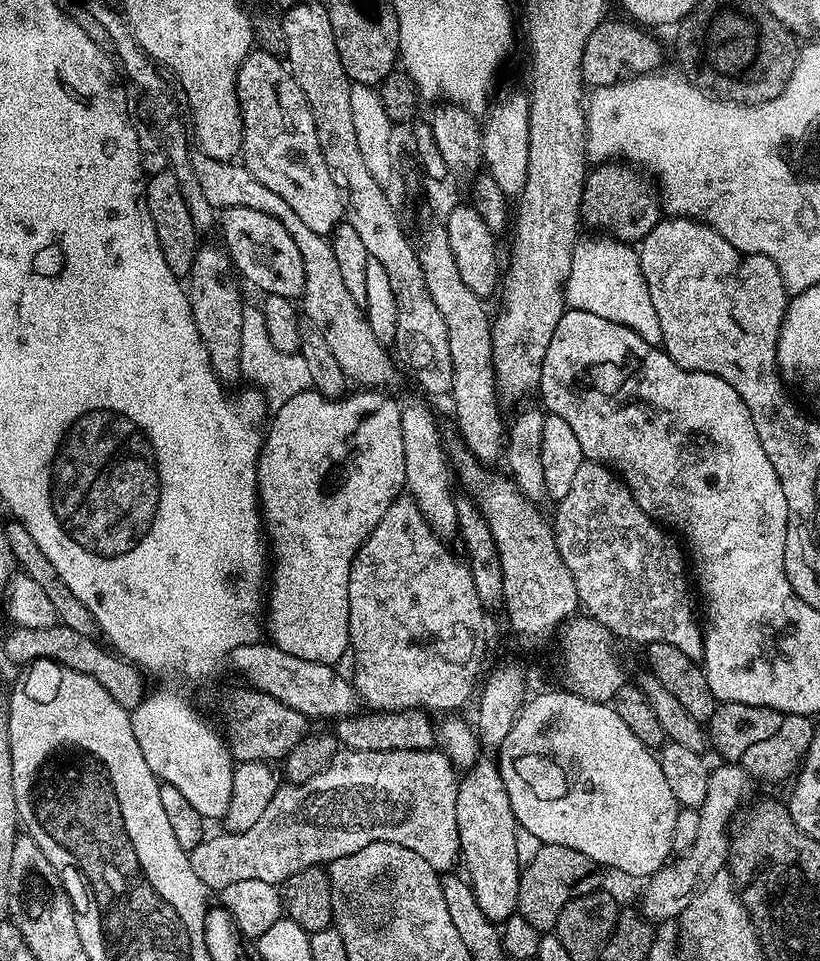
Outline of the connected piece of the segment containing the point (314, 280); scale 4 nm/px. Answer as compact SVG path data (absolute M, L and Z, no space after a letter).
M196 150L192 153L192 165L194 166L194 174L198 177L198 183L202 185L202 194L206 194L206 202L210 202L213 208L217 210L225 208L258 210L262 214L270 214L270 218L278 218L278 222L282 222L282 226L286 226L286 234L290 234L290 238L294 238L294 246L298 246L298 254L302 254L302 266L304 267L303 315L308 315L305 316L307 323L314 325L318 334L322 334L322 338L326 338L326 343L330 345L330 350L334 353L338 366L342 366L349 381L356 383L357 380L360 383L357 385L367 386L372 390L384 390L389 387L387 384L394 383L396 368L392 365L393 357L390 352L390 357L388 357L388 352L384 349L387 348L385 341L380 339L373 321L364 317L365 309L358 302L354 302L350 290L345 286L332 249L331 239L310 230L310 226L306 226L306 222L302 222L302 218L298 218L298 214L294 214L293 208L278 194L274 194L274 190L269 190L262 182L258 182L258 178L254 178L254 174L250 174L250 170L244 167L243 163L215 160L204 152Z

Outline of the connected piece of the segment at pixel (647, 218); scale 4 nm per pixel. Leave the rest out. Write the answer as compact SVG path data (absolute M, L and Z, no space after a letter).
M608 162L589 171L582 190L580 215L583 223L601 228L613 240L639 242L662 219L662 205L657 185L643 171L620 162Z

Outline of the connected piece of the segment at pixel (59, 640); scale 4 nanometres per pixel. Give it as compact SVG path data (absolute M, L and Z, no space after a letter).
M57 623L54 627L42 627L40 630L13 627L11 631L2 646L7 658L14 664L27 666L36 660L56 661L68 669L94 678L108 691L110 698L114 698L114 702L129 710L135 708L146 695L146 688L143 688L143 673L135 665L117 657L107 647L102 648L95 637L81 634L62 623Z

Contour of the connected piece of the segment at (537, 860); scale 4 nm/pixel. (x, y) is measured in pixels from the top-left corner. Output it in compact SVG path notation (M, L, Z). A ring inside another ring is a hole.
M541 844L538 854L534 854L534 858L530 858L530 862L523 865L518 886L516 912L522 918L526 918L526 922L530 922L530 926L534 926L540 933L551 933L558 922L558 914L562 914L562 906L566 906L566 902L582 894L597 891L601 887L600 875L602 875L602 869L594 862L594 858L586 858L586 854L581 854L578 850L570 850L570 846Z

